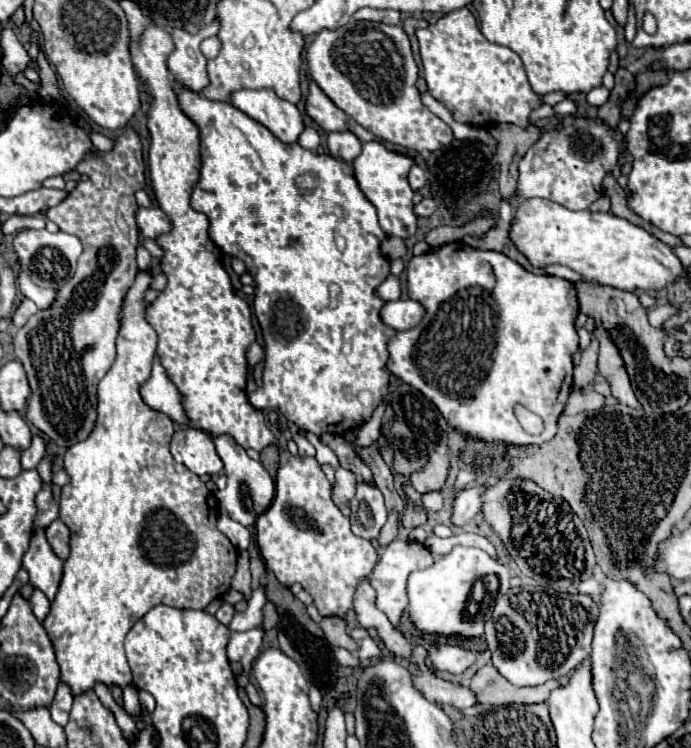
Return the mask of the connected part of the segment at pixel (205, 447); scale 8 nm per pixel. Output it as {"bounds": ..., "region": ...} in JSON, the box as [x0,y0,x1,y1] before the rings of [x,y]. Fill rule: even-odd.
{"bounds":[170,429,222,475],"region":[[[178,429],[170,443],[172,457],[186,465],[196,475],[218,475],[222,471],[222,459],[216,455],[214,443],[204,431]]]}

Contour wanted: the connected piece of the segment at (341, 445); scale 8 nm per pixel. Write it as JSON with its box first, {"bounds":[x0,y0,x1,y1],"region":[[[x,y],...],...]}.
{"bounds":[320,433,372,481],"region":[[[324,433],[322,437],[320,437],[320,441],[324,443],[324,445],[328,445],[334,453],[336,453],[336,457],[338,457],[338,461],[340,461],[340,465],[342,467],[346,467],[346,469],[350,469],[350,471],[354,471],[354,473],[362,478],[371,479],[372,481],[372,473],[368,466],[358,457],[356,457],[356,453],[354,453],[354,447],[350,445],[350,443],[346,443],[344,439],[342,439],[342,435],[334,435],[334,433]]]}

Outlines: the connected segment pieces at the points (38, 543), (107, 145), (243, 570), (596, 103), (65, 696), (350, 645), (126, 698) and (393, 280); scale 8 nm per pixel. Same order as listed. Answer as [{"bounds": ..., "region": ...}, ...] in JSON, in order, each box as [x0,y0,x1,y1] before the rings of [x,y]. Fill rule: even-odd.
[{"bounds":[22,529,62,601],"region":[[[36,529],[30,541],[30,549],[24,555],[22,567],[30,575],[30,583],[44,591],[44,595],[52,601],[60,579],[62,579],[62,559],[50,549],[50,543],[46,541],[46,529]]]},{"bounds":[86,129,112,151],"region":[[[88,129],[86,133],[88,133],[88,137],[90,137],[90,141],[94,143],[96,149],[102,149],[102,151],[110,151],[112,149],[112,141],[108,137],[104,137],[102,133],[96,133],[92,129]]]},{"bounds":[232,551,250,599],"region":[[[240,551],[238,553],[238,569],[236,575],[232,577],[232,589],[240,591],[246,595],[246,599],[250,599],[250,569],[248,569],[248,551]]]},{"bounds":[586,85,610,107],"region":[[[602,85],[602,87],[596,87],[596,89],[588,91],[588,93],[586,93],[586,101],[588,101],[588,105],[592,105],[592,107],[600,107],[600,105],[604,105],[604,103],[608,101],[608,95],[610,95],[610,91]]]},{"bounds":[50,683,73,726],"region":[[[60,683],[50,707],[50,715],[54,722],[65,726],[69,721],[69,714],[73,704],[70,687]]]},{"bounds":[320,617,358,653],"region":[[[324,617],[320,627],[322,627],[322,631],[324,631],[330,645],[344,647],[350,653],[358,651],[358,643],[346,633],[346,621],[344,619],[340,619],[340,617]]]},{"bounds":[122,685,142,717],"region":[[[126,685],[126,687],[124,687],[122,705],[124,705],[124,711],[126,711],[130,717],[138,717],[138,713],[142,711],[140,701],[138,701],[138,689],[136,689],[134,685]]]},{"bounds":[376,277,400,301],"region":[[[388,277],[378,289],[376,289],[376,295],[382,299],[382,301],[396,301],[400,297],[400,281],[398,277]]]}]

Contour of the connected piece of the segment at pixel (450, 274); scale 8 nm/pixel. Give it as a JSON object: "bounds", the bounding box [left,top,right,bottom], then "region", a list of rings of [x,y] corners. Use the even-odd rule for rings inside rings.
{"bounds":[388,241,578,447],"region":[[[454,241],[454,243],[446,243],[442,247],[432,247],[428,253],[420,255],[420,257],[412,257],[408,267],[406,267],[406,285],[408,285],[408,297],[416,299],[418,303],[422,303],[422,307],[426,309],[422,321],[408,331],[400,331],[396,333],[390,341],[388,341],[388,371],[392,375],[396,375],[398,379],[402,379],[404,383],[412,385],[414,389],[418,389],[424,397],[428,397],[436,409],[442,413],[442,417],[448,421],[448,425],[452,429],[456,429],[458,433],[466,435],[468,439],[476,439],[476,441],[486,441],[486,443],[506,443],[506,445],[516,445],[516,447],[524,447],[524,445],[542,445],[546,441],[550,441],[556,431],[558,431],[558,417],[564,411],[566,399],[570,395],[572,389],[572,355],[578,351],[578,335],[574,329],[574,321],[578,315],[578,301],[576,301],[576,289],[570,281],[560,279],[560,277],[552,277],[552,275],[534,275],[528,273],[522,265],[518,265],[516,261],[508,259],[502,253],[496,251],[480,251],[480,249],[472,249],[470,245],[462,243],[462,241]],[[486,263],[492,267],[494,273],[494,287],[486,285]],[[516,405],[524,405],[528,411],[540,415],[546,423],[546,429],[542,435],[534,437],[534,435],[526,435],[526,431],[520,427],[516,415],[514,415],[514,407]]]}

